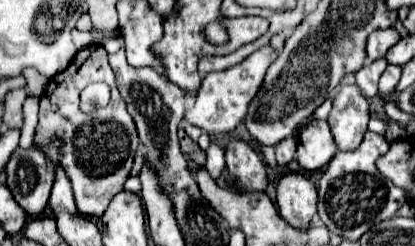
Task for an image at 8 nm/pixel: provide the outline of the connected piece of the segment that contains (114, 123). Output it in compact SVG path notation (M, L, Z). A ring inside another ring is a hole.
M90 45L82 49L66 71L48 81L44 97L40 99L40 121L36 125L34 143L50 145L52 141L60 141L58 161L72 183L78 213L90 219L102 217L112 197L124 189L138 147L136 125L132 123L126 103L116 89L114 71L108 63L108 53L104 47ZM94 81L108 83L112 87L112 99L102 111L84 115L78 109L78 97L80 91Z

